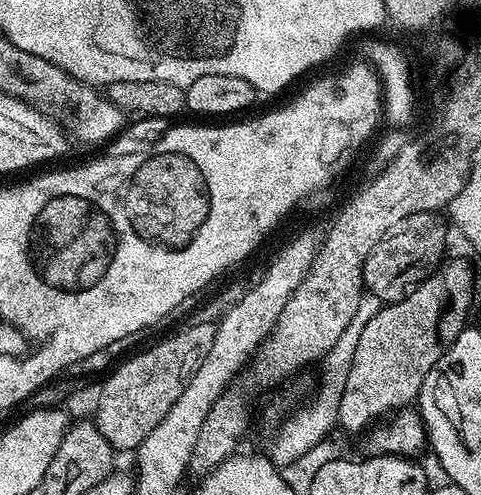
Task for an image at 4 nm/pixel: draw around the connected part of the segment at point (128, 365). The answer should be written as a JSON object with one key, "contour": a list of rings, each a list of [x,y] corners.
{"contour":[[[213,323],[194,324],[191,328],[152,345],[139,356],[134,354],[123,359],[105,377],[107,380],[103,382],[102,393],[98,396],[96,423],[100,434],[104,434],[111,448],[136,450],[140,442],[144,442],[144,438],[148,438],[148,434],[152,434],[152,430],[160,426],[160,418],[164,418],[164,414],[172,410],[184,386],[194,377],[194,372],[200,370],[204,358],[208,358],[208,350],[212,350],[214,341],[214,329]]]}

